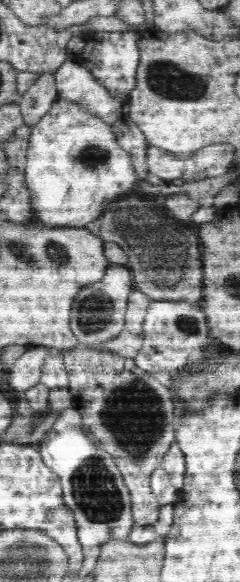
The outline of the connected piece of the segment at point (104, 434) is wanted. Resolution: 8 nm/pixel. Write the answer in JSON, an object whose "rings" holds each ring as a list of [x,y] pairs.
{"rings":[[[78,344],[70,350],[57,350],[49,347],[49,355],[63,354],[63,361],[69,374],[69,391],[73,397],[72,405],[83,415],[83,423],[87,431],[91,431],[103,445],[103,449],[113,455],[117,469],[123,475],[123,483],[129,489],[132,504],[133,520],[140,526],[151,526],[159,519],[161,505],[157,502],[151,491],[151,473],[163,463],[163,457],[169,451],[169,445],[176,441],[176,428],[179,415],[175,411],[175,403],[171,400],[173,394],[168,387],[163,386],[154,376],[140,367],[134,359],[111,353],[110,351],[97,351],[88,346]]]}

